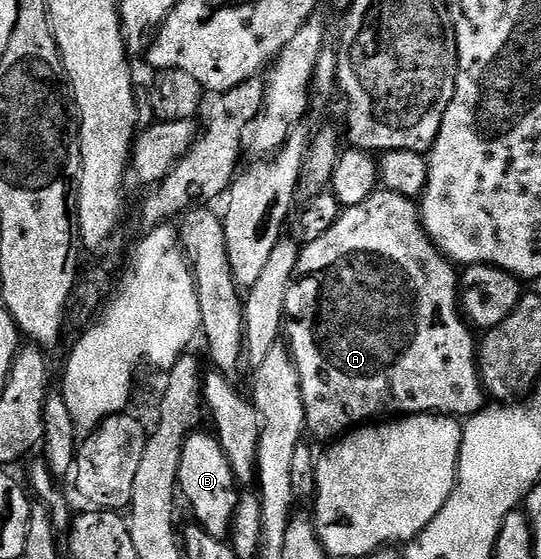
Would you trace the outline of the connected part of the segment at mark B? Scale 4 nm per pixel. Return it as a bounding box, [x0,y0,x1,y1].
[178,429,240,540]

